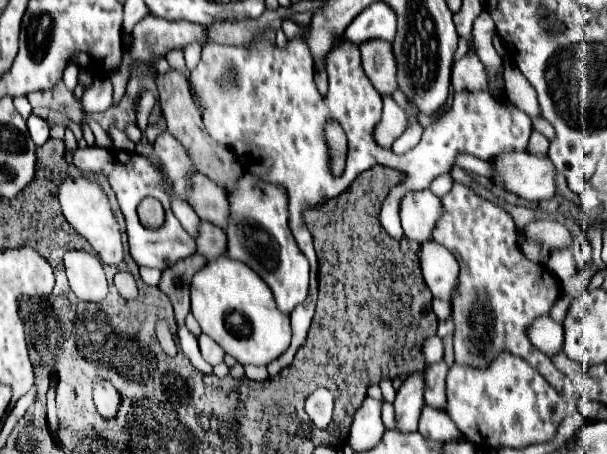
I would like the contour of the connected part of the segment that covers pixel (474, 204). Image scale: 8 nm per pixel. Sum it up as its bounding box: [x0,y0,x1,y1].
[433,184,581,406]

